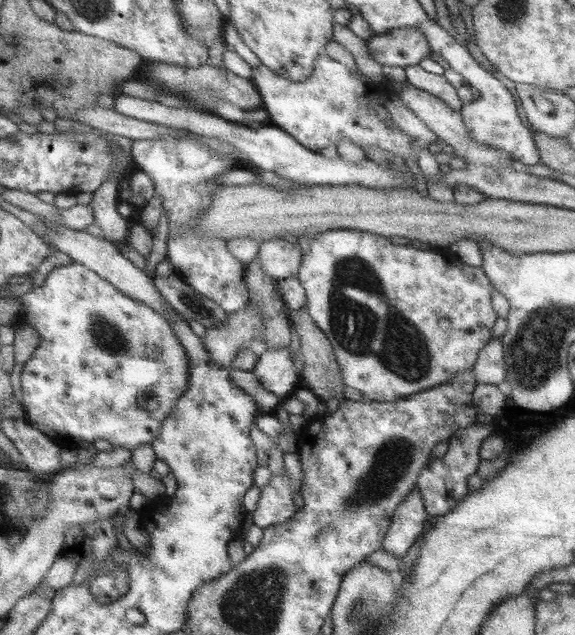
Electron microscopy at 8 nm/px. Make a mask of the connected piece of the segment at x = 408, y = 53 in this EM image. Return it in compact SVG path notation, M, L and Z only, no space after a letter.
M416 27L393 29L386 34L373 35L368 46L381 65L389 64L404 68L419 64L432 53L426 35Z

